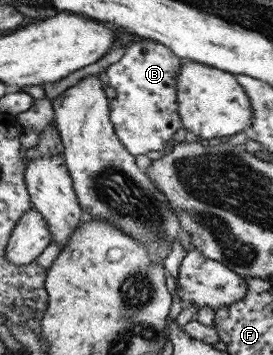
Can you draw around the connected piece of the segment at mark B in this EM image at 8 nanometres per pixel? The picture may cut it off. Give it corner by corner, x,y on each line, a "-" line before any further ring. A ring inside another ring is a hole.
139,39
124,50
121,58
105,68
104,76
107,86
114,88
116,97
110,100
109,119
113,124
112,130
118,142
132,156
146,154
150,151
163,151
167,149
174,134
180,130
181,119
177,113
175,76
179,71
182,60
178,58
167,46
152,40

